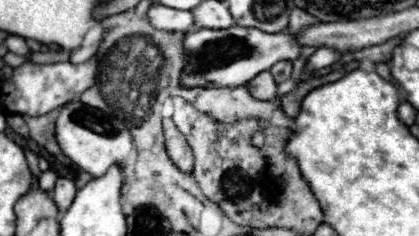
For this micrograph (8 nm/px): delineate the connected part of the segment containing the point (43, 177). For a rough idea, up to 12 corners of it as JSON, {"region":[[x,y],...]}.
{"region":[[52,168],[42,172],[38,182],[42,190],[52,192],[56,174]]}

